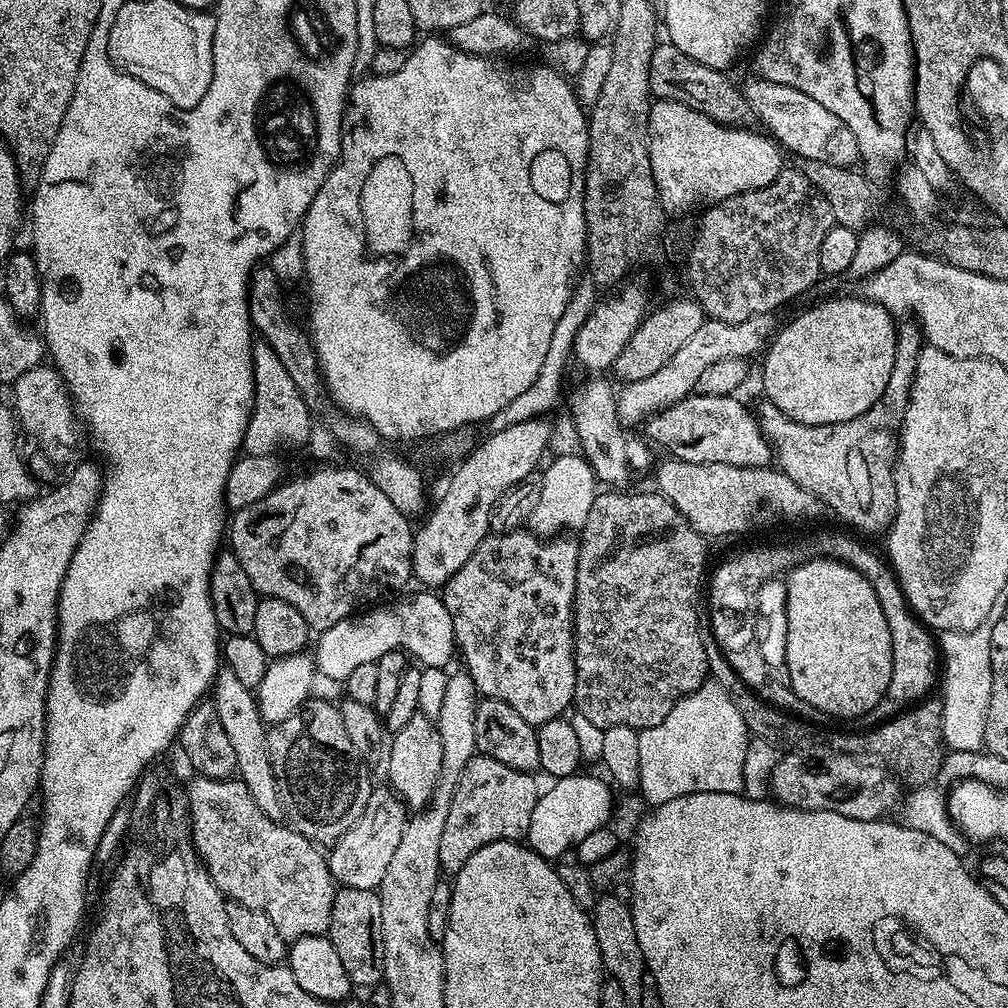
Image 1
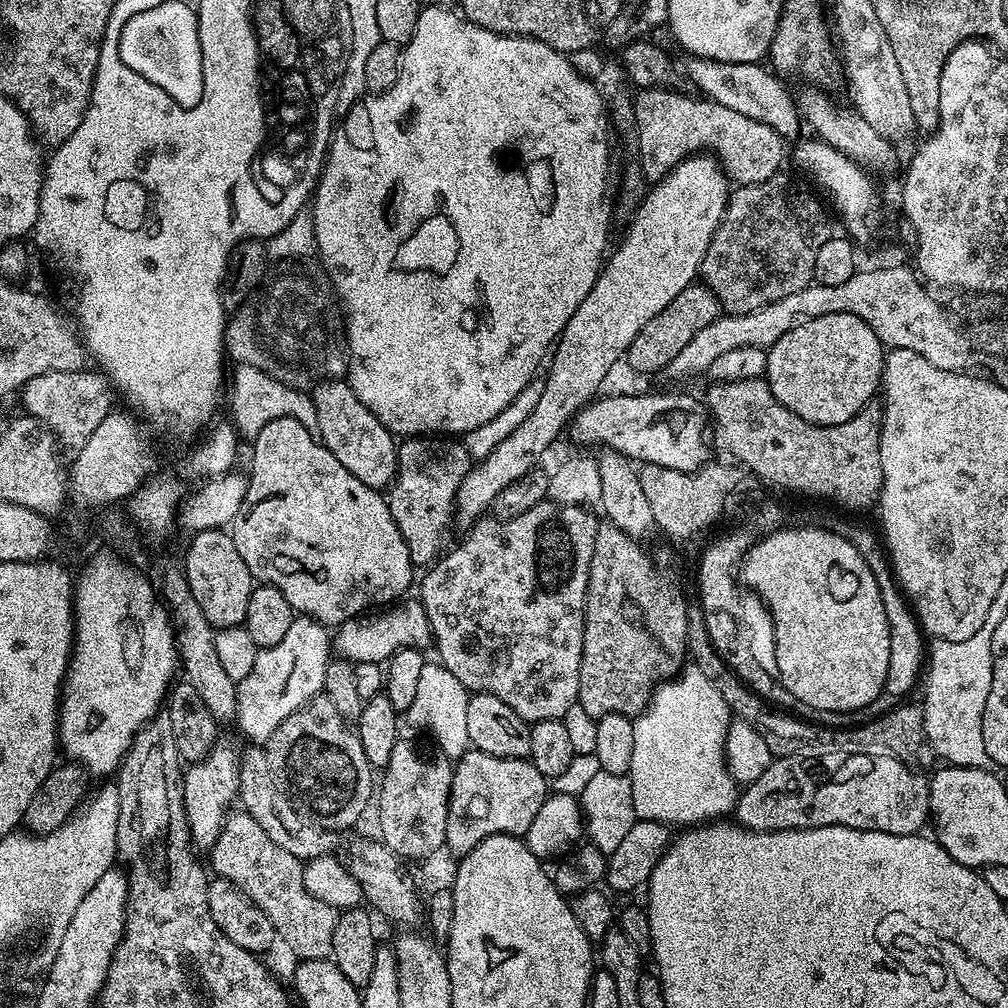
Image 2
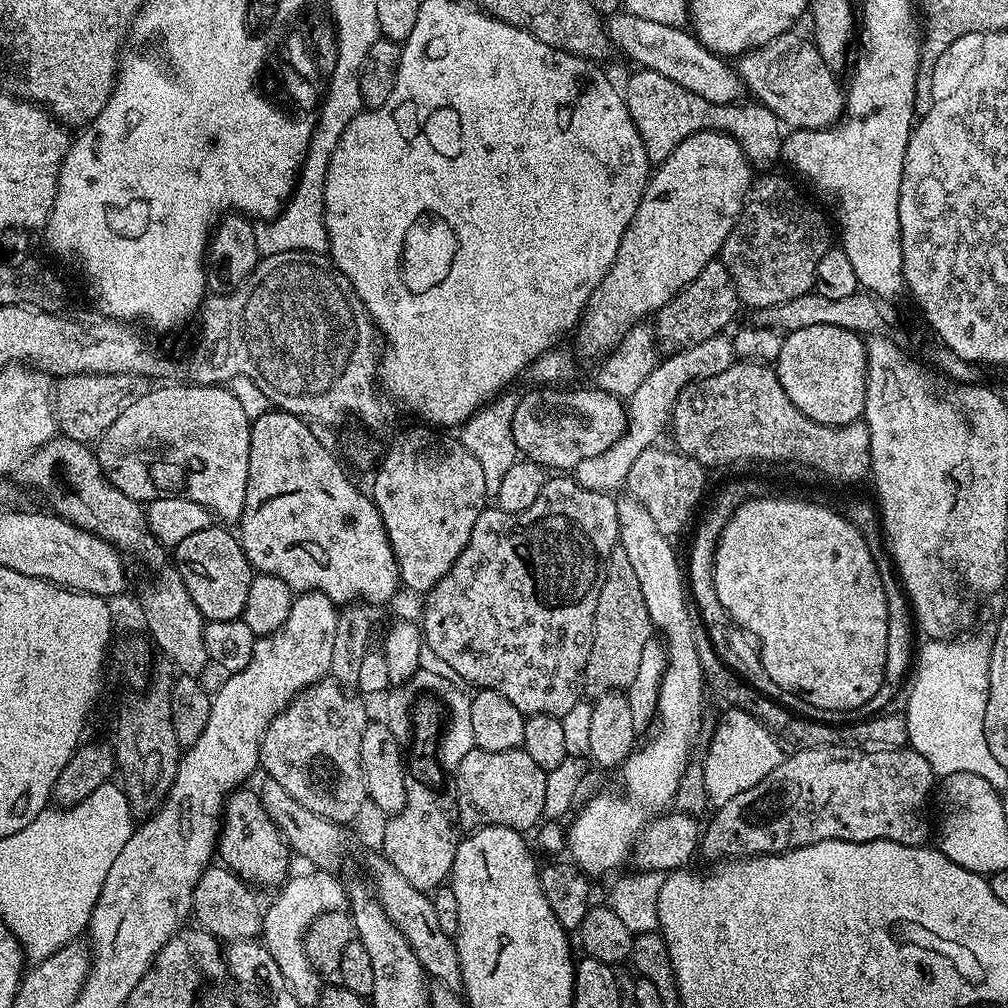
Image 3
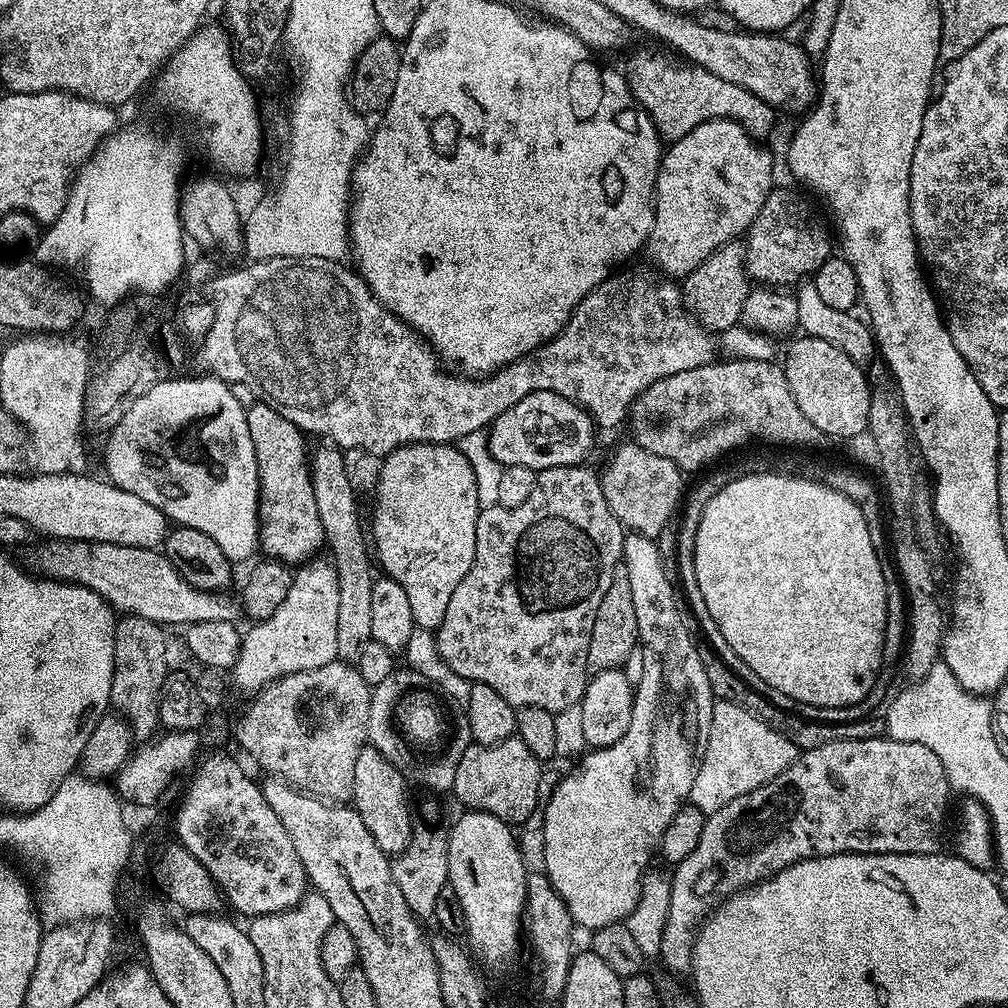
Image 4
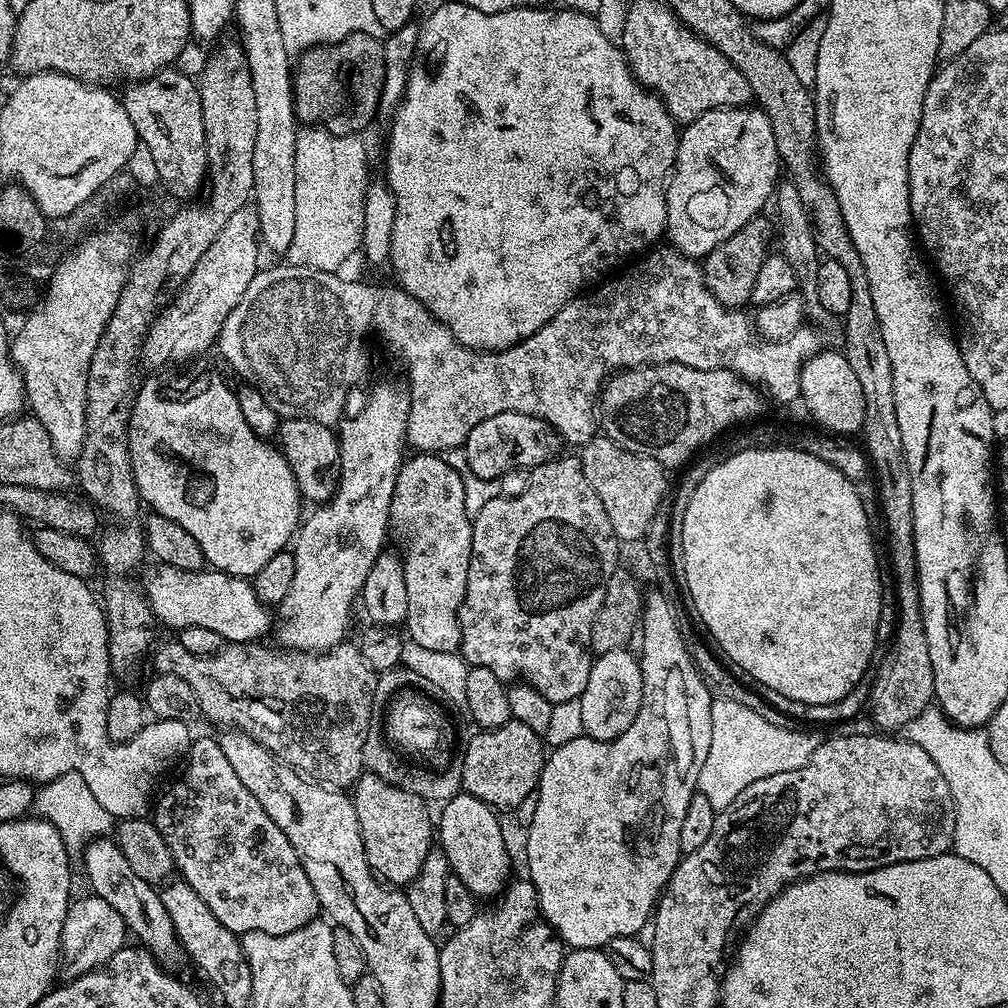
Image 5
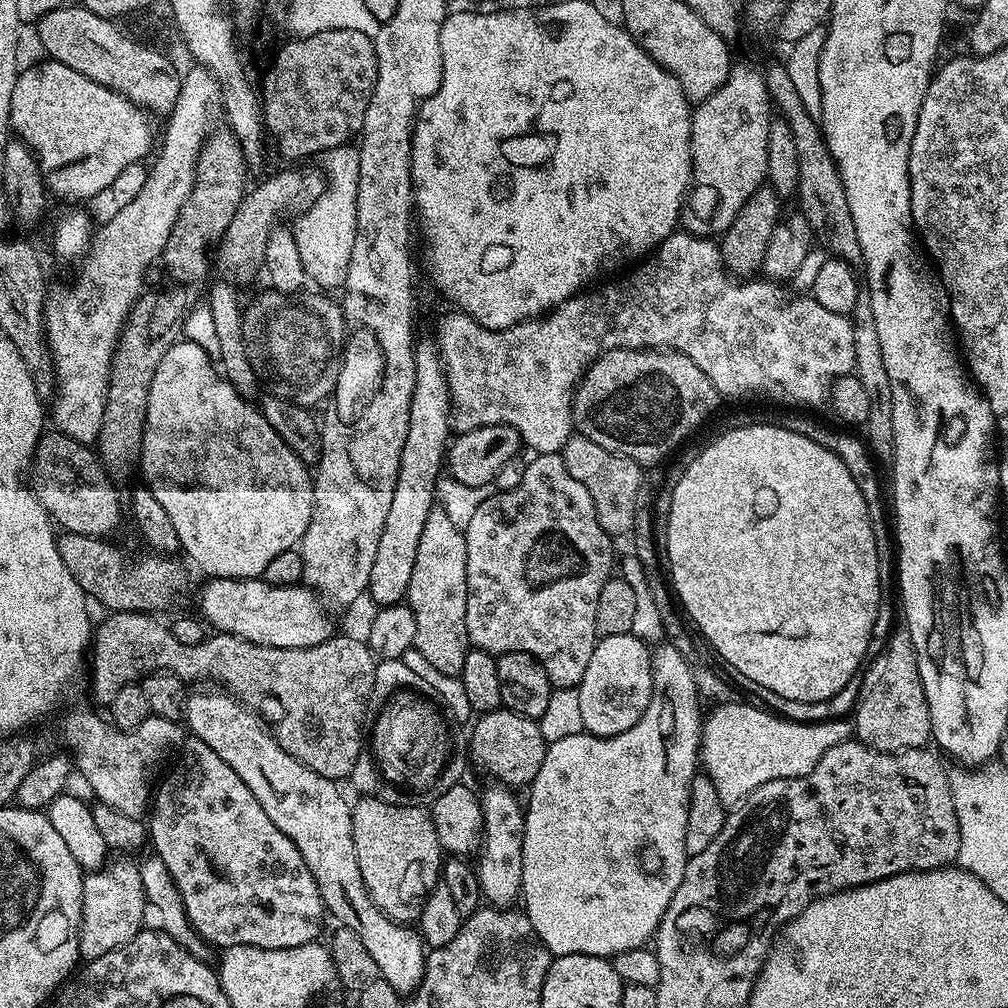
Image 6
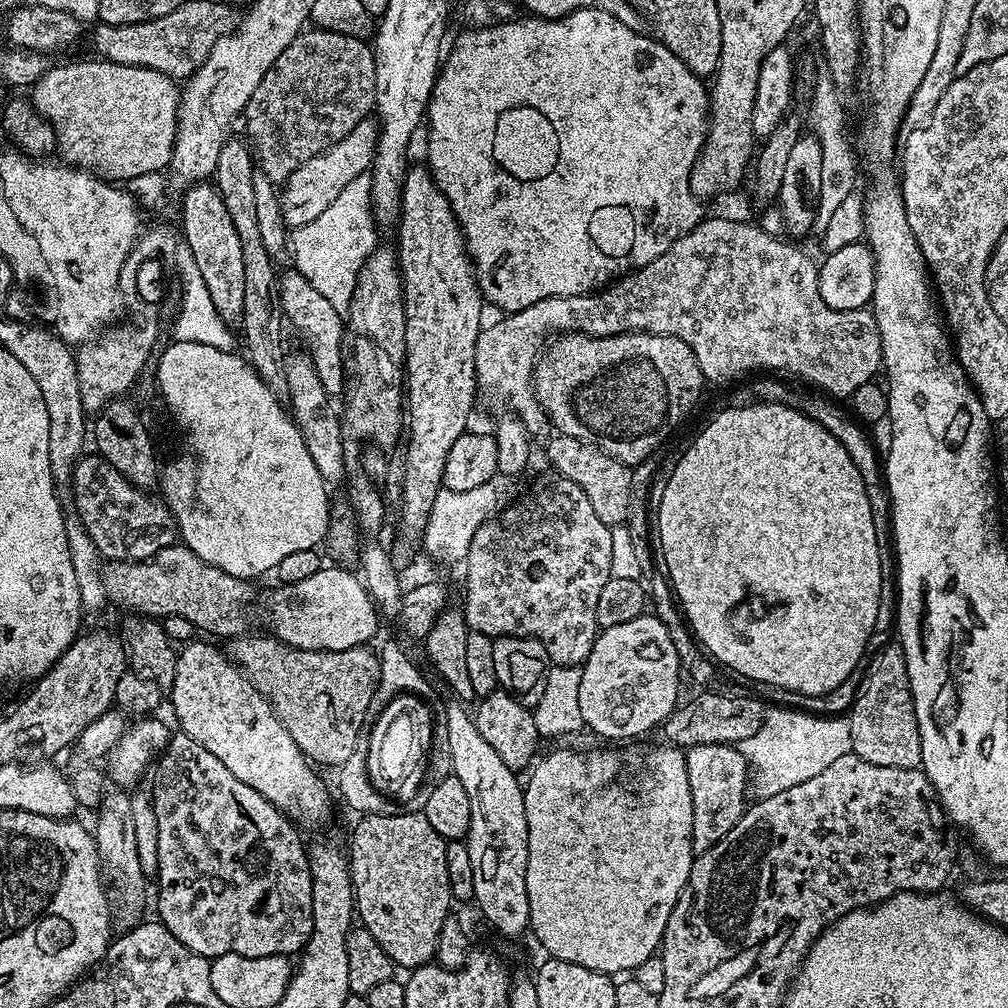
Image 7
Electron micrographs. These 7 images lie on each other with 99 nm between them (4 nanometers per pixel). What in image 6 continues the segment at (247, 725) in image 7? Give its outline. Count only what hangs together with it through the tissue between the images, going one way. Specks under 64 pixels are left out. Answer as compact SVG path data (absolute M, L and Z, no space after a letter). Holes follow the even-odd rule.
M219 691L196 692L187 697L184 706L187 731L206 742L206 746L210 746L210 750L214 750L214 754L218 754L218 758L222 758L222 762L226 762L226 766L230 766L230 770L234 770L234 774L238 774L238 778L242 778L242 782L250 786L250 794L258 798L258 806L266 810L270 822L274 822L274 826L278 826L278 830L282 830L282 834L286 834L286 838L290 838L294 846L298 846L298 854L302 854L302 862L306 862L331 919L333 916L336 922L354 930L354 934L362 938L366 950L370 950L374 962L378 962L380 979L390 982L390 986L394 986L394 990L401 994L411 994L422 982L426 945L415 927L390 919L382 914L382 910L378 910L378 906L374 906L366 890L362 870L358 870L358 850L354 850L352 829L352 804L340 793L341 785L335 780L322 778L322 774L298 762L298 758L294 758L276 741L276 737L252 709L240 703L231 692Z

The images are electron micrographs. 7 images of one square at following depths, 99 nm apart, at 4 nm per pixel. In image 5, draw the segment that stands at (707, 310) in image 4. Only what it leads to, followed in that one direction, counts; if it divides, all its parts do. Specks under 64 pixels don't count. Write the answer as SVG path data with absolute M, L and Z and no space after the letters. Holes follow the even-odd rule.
M767 215L756 216L742 230L734 230L726 242L714 246L710 254L703 257L702 267L704 269L704 281L714 294L714 298L722 304L724 308L735 308L737 310L745 307L752 299L754 282L758 278L758 269L761 268L764 257L769 255L768 243L774 240L774 224L771 219L767 220Z

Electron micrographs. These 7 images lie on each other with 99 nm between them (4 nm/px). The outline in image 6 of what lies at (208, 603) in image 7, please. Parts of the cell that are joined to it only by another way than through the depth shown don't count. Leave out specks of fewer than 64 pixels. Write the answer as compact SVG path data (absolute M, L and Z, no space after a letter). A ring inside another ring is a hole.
M61 531L56 538L58 554L62 554L62 562L66 562L66 570L74 574L85 596L95 603L97 600L102 607L108 608L104 610L109 613L160 614L163 608L170 607L187 590L188 572L184 569L185 561L172 554L152 554L149 555L149 560L132 560L124 576L120 576L120 564L126 563L128 556L122 549L115 548L112 542L108 538L65 531Z

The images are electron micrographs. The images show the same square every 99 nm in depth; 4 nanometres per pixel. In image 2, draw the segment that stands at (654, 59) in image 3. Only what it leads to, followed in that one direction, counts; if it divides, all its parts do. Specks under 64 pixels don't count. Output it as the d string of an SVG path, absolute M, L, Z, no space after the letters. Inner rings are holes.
M694 56L685 61L684 68L682 64L683 75L685 72L692 79L693 86L697 88L693 89L697 93L722 106L727 106L729 110L738 110L738 114L746 114L746 118L766 122L766 126L773 128L782 137L791 138L791 136L801 135L799 132L800 124L802 128L802 117L797 101L784 89L780 82L781 77L769 71L763 63L735 64L707 60L701 56Z

